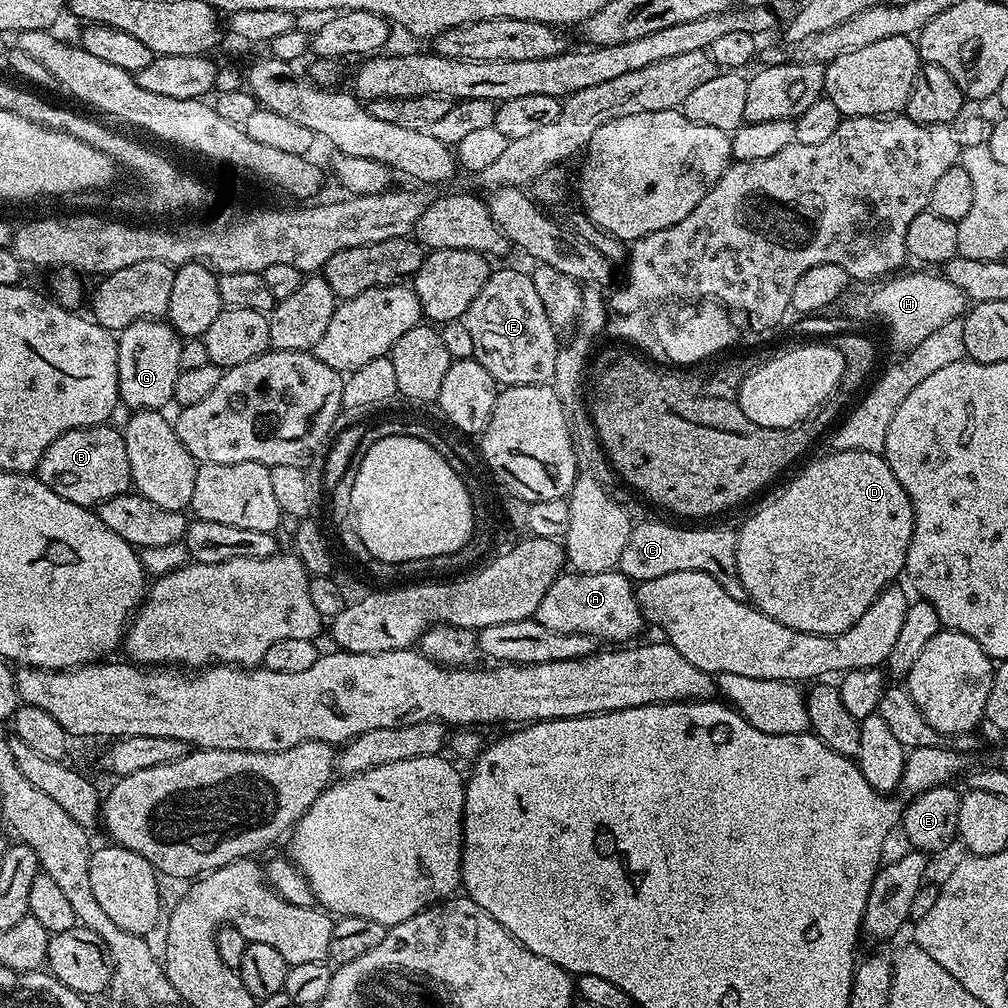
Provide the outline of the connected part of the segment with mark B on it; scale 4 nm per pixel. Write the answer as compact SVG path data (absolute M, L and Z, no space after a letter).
M111 423L95 424L89 428L75 428L50 442L42 454L35 475L54 494L85 506L99 506L103 500L114 498L133 487L130 458L126 458L124 433Z

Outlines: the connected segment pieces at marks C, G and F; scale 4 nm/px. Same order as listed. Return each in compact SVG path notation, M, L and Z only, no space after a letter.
M648 520L645 524L637 523L630 534L630 542L626 542L626 550L622 550L622 558L618 570L629 580L639 582L662 578L662 574L674 574L678 570L694 570L710 574L730 594L730 598L744 600L744 587L738 578L736 565L736 532L728 528L679 528L676 524L663 524L660 520Z
M164 318L139 320L130 322L118 333L118 390L120 391L120 404L128 407L128 410L142 408L163 409L167 400L174 397L174 386L181 374L182 346L184 340L174 331L172 325Z
M497 267L462 319L474 341L474 359L486 366L497 385L526 386L555 381L562 344L556 341L558 330L546 318L546 306L542 306L542 298L538 298L538 290L534 290L527 271Z

